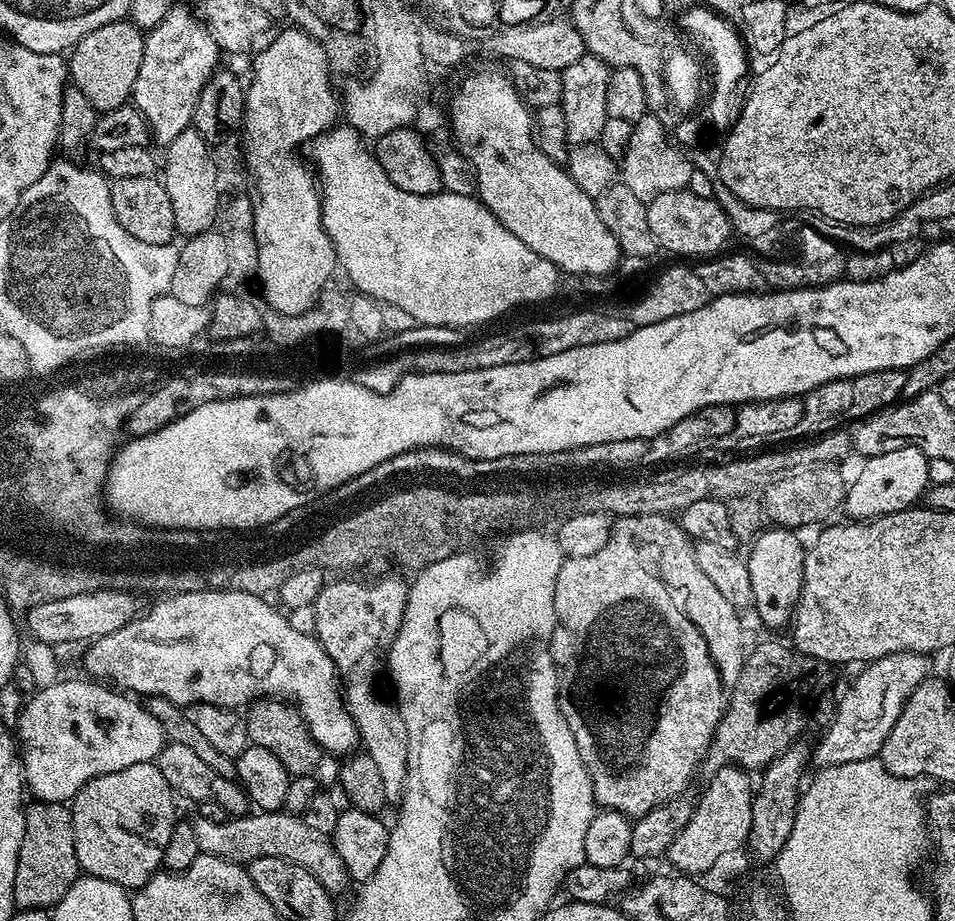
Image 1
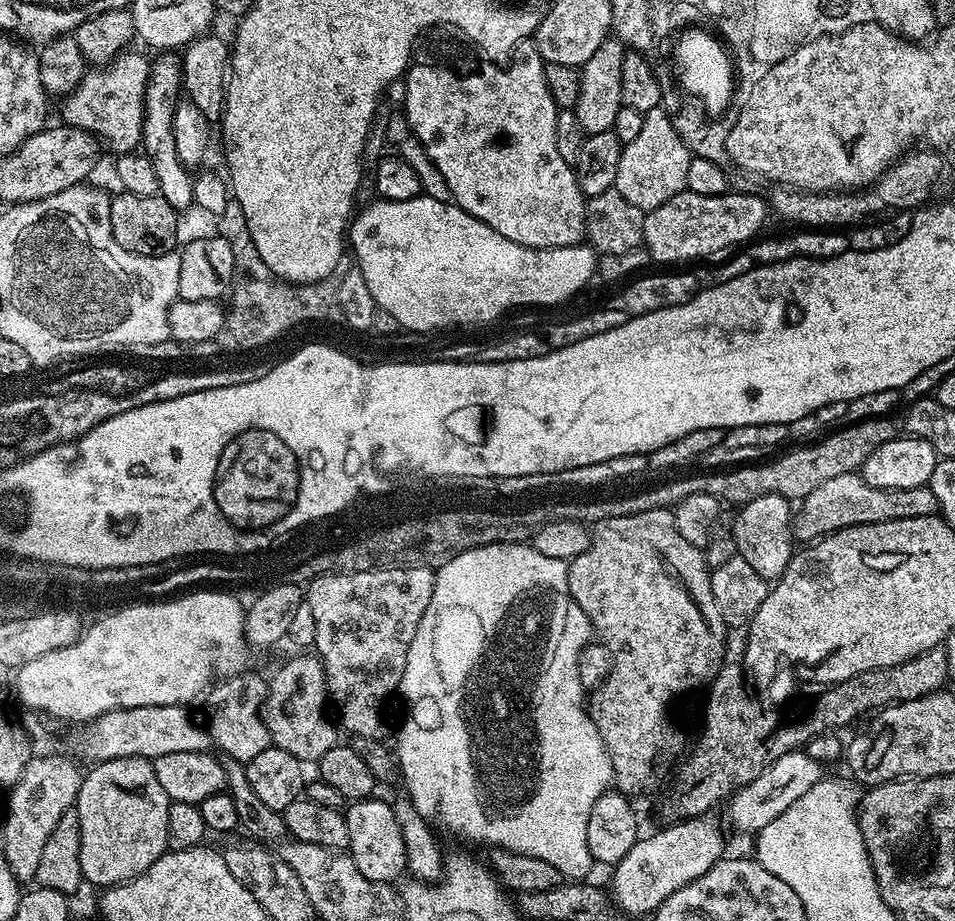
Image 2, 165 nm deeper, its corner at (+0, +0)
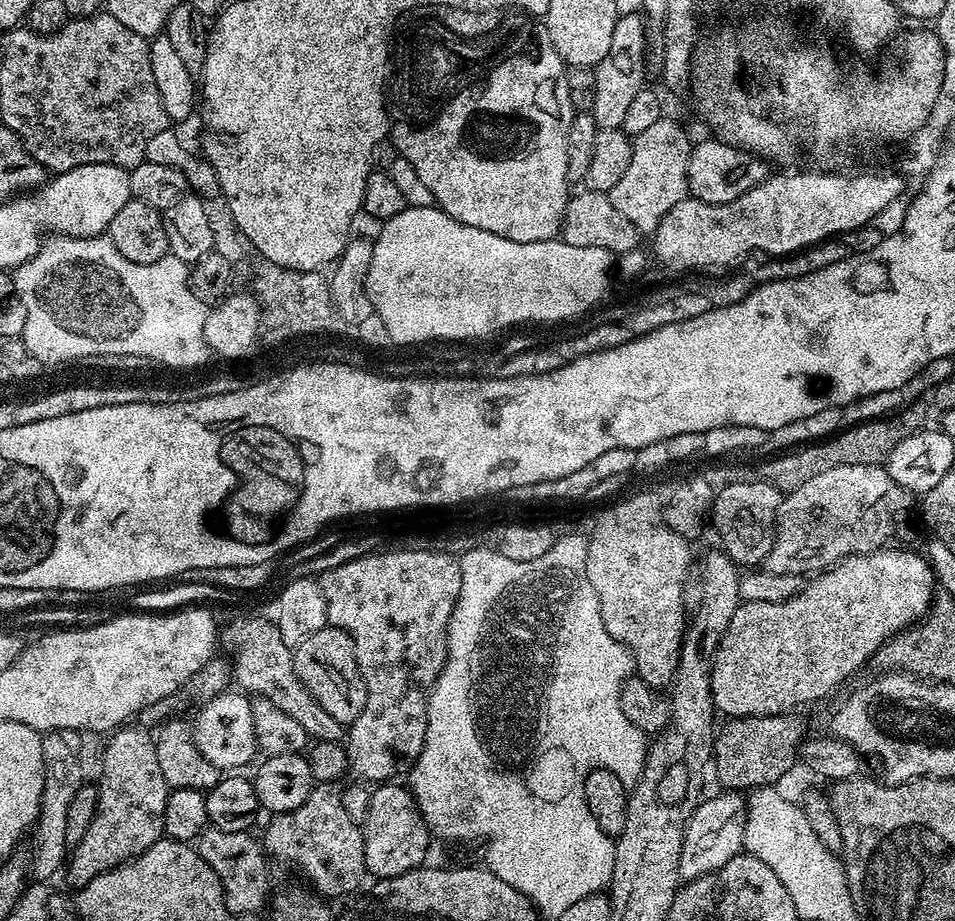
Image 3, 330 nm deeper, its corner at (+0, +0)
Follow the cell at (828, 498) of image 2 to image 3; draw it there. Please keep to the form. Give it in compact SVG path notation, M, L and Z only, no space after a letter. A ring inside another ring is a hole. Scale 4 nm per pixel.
M878 464L866 466L834 466L822 474L814 474L810 482L802 482L798 490L787 493L776 518L776 536L772 549L763 562L763 567L774 574L794 574L807 577L819 574L832 567L845 556L863 556L885 547L904 527L912 516L913 493L907 492L894 478L887 467Z

